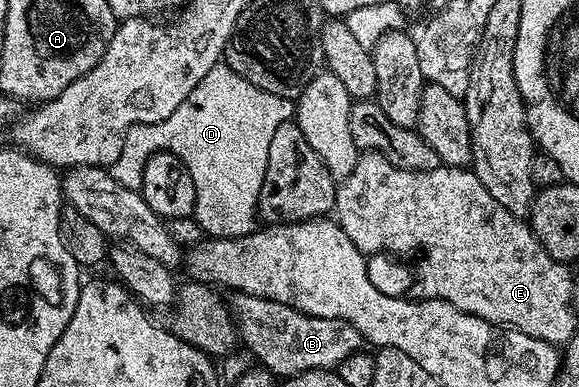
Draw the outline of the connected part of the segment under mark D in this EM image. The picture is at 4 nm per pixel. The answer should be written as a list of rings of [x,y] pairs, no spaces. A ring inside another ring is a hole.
[[[219,63],[192,87],[188,99],[155,125],[134,125],[124,135],[120,156],[109,165],[116,183],[138,189],[140,167],[153,153],[163,151],[176,155],[186,164],[188,175],[196,187],[196,203],[192,214],[202,229],[214,231],[250,231],[258,217],[258,196],[264,187],[264,171],[268,167],[268,146],[280,123],[295,116],[295,102],[277,97],[236,75],[230,66]]]

